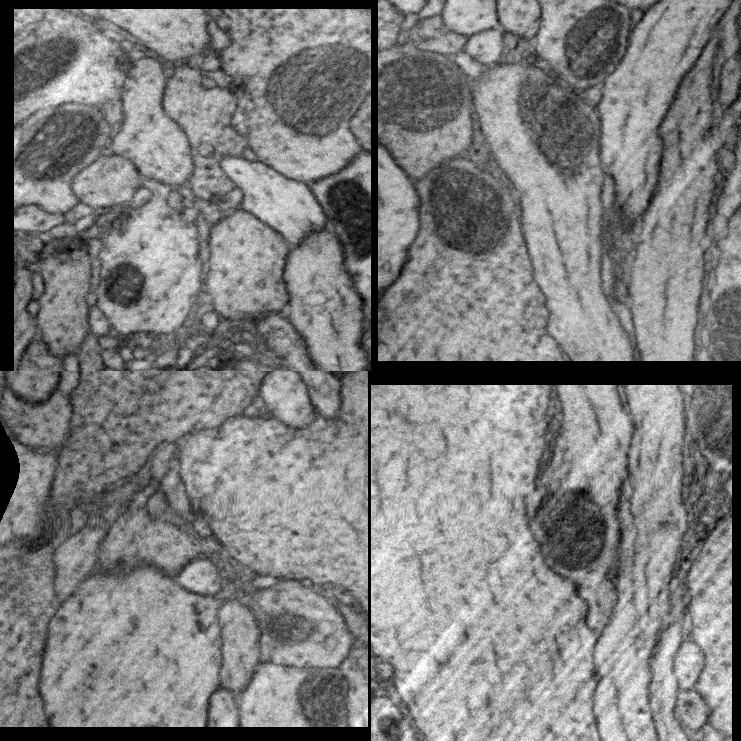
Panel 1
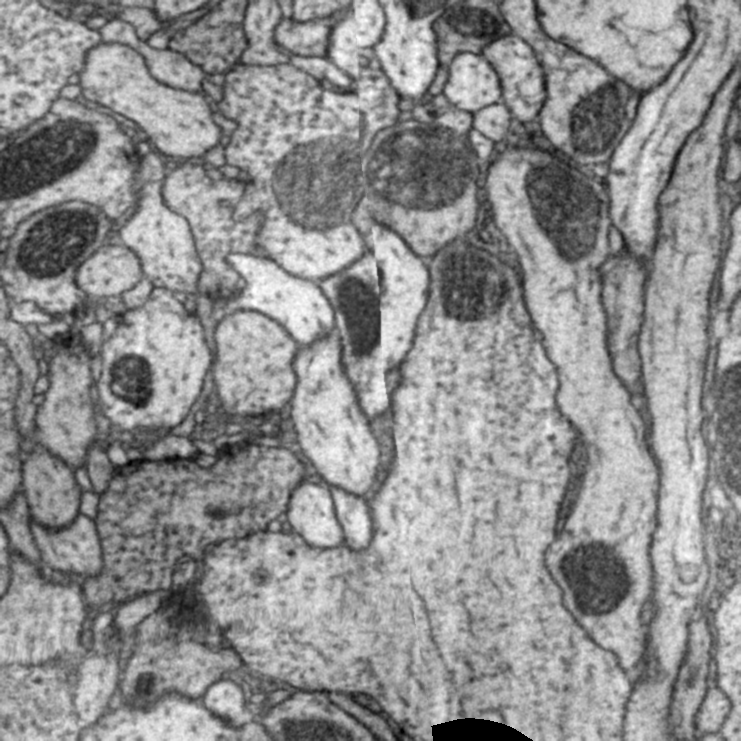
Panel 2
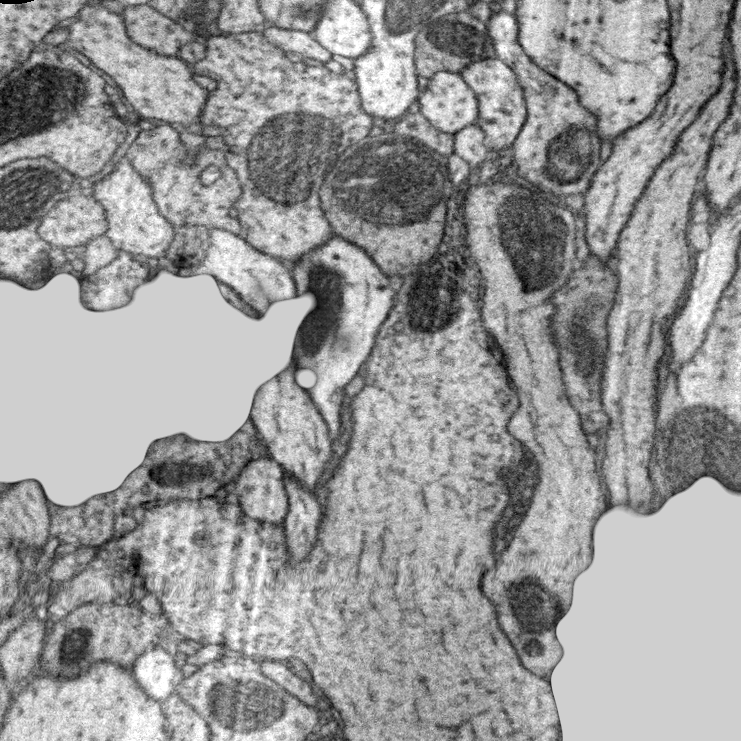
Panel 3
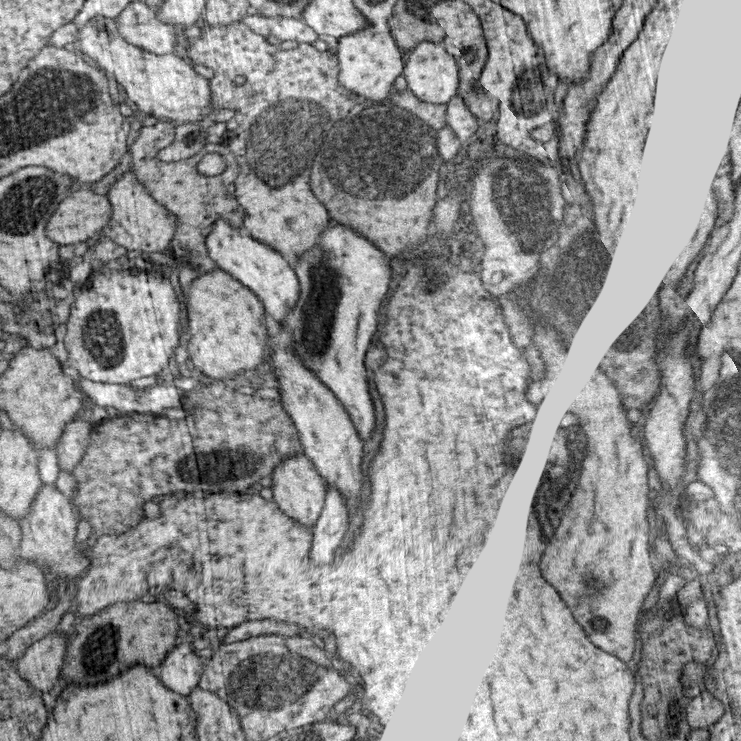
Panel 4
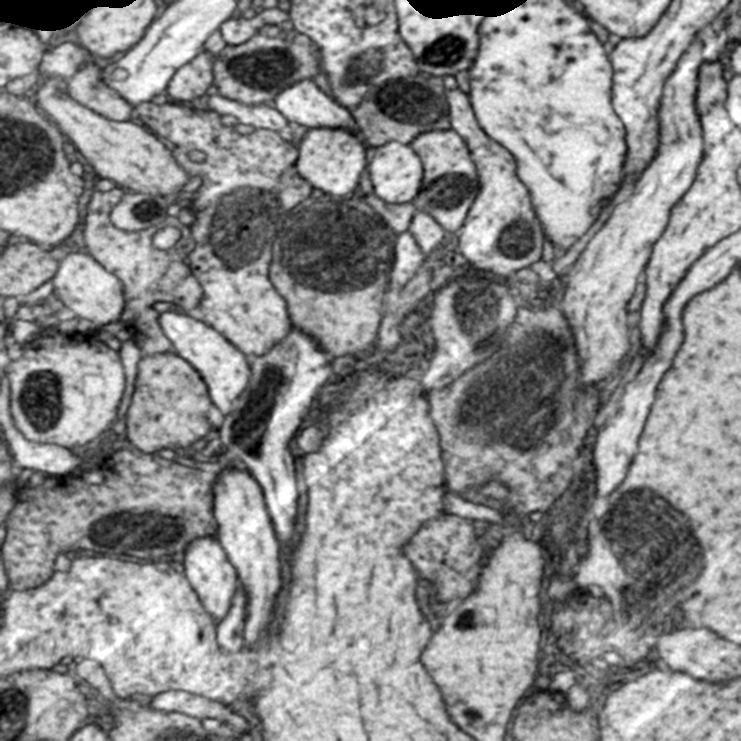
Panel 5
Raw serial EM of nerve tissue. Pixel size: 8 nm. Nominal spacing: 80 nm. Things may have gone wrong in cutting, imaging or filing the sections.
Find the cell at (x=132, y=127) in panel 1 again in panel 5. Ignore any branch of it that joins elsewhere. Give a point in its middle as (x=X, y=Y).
(x=82, y=285)

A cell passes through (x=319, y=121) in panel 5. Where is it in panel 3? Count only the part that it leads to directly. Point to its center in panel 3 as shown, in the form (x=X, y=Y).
(x=343, y=30)

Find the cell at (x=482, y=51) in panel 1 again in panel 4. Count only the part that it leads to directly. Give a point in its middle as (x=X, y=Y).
(x=458, y=118)

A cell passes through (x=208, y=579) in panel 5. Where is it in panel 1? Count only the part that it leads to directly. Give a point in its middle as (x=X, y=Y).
(x=282, y=391)

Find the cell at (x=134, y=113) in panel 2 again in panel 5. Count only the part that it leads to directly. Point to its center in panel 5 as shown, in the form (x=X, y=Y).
(x=119, y=151)

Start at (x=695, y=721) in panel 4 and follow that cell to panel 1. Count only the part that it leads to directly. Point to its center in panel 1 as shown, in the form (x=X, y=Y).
(x=687, y=662)

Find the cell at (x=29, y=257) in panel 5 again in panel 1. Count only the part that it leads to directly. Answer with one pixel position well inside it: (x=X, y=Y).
(x=113, y=180)

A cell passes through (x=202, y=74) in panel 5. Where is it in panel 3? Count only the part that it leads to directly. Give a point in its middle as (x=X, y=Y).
(x=239, y=14)

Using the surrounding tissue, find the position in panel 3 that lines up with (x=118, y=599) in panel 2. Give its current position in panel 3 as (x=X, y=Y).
(x=55, y=553)

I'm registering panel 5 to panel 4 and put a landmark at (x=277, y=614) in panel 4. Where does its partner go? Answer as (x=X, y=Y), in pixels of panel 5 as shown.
(x=190, y=694)

